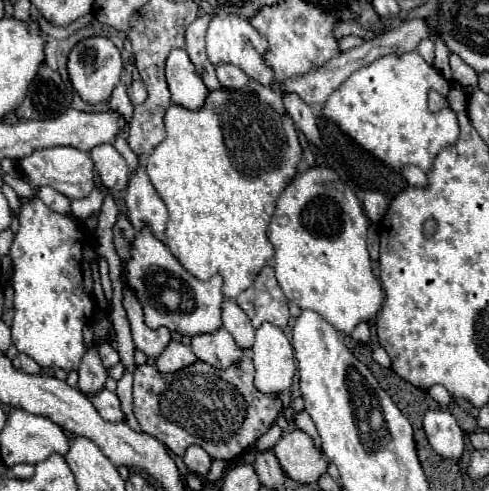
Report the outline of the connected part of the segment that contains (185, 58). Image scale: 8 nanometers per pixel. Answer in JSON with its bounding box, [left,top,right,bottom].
[165,49,209,111]

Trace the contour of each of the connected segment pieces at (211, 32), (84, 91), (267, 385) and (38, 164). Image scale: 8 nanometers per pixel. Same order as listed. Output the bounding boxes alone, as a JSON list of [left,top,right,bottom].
[[207,15,271,85],[67,37,123,103],[253,323,295,395],[19,145,95,199]]

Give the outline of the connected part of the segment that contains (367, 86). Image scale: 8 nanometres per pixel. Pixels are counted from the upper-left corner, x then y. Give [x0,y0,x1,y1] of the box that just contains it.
[321,51,459,173]

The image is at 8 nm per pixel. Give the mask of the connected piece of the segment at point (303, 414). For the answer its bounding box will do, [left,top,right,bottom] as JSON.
[293,411,321,445]

